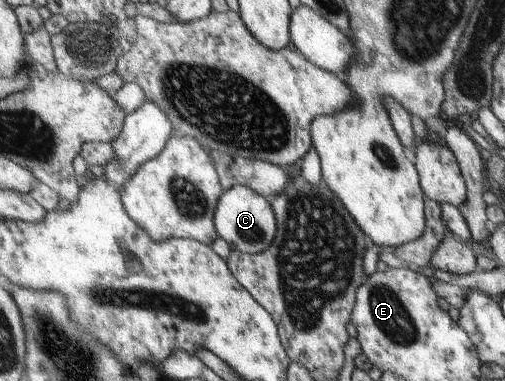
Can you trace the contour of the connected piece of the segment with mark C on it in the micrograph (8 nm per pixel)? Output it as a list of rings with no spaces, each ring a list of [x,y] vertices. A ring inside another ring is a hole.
[[[242,185],[225,190],[220,196],[215,211],[215,226],[231,250],[252,255],[265,252],[272,245],[278,231],[277,217],[271,202],[251,187]]]

